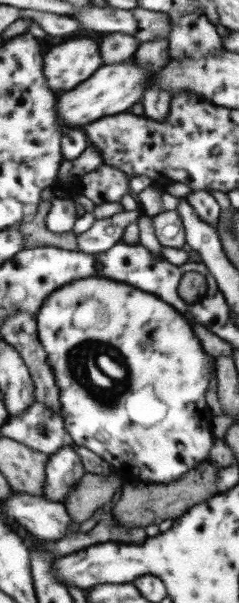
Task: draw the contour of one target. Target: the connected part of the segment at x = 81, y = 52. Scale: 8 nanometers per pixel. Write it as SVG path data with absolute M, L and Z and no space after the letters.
M70 37L45 55L44 74L55 93L68 92L87 81L99 67L103 67L99 43L89 37L73 41Z

